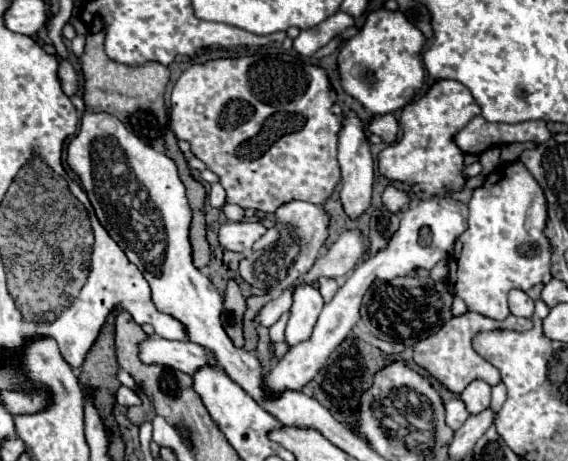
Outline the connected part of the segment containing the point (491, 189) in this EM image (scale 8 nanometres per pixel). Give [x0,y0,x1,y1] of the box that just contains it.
[450,160,552,320]

